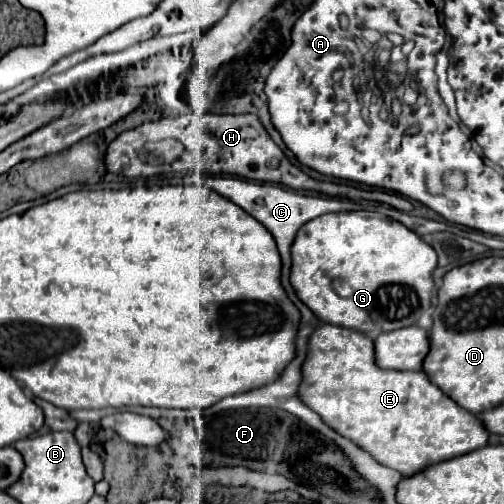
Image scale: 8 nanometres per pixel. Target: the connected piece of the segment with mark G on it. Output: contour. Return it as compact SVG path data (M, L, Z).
M337 212L319 216L299 228L291 246L291 286L297 298L327 324L357 332L389 332L413 326L431 306L431 272L437 266L435 250L415 232L379 212Z

